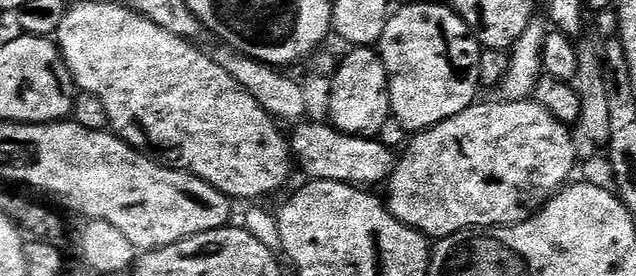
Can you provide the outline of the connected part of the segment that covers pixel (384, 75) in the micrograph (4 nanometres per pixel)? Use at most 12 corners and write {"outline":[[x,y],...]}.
{"outline":[[356,47],[331,74],[331,124],[375,138],[392,117],[379,52]]}

